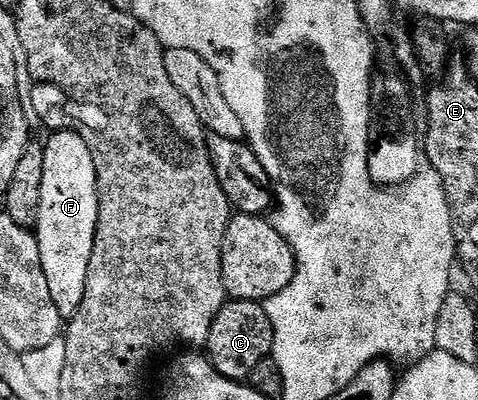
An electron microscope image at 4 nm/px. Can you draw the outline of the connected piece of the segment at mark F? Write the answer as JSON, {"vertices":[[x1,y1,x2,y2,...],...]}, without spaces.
{"vertices":[[53,132,50,137,44,141,43,202,39,202,35,235,51,298,62,318,71,318,83,302,87,290,87,266,91,266,91,250,95,246,99,218,97,175,91,150,79,134]]}

